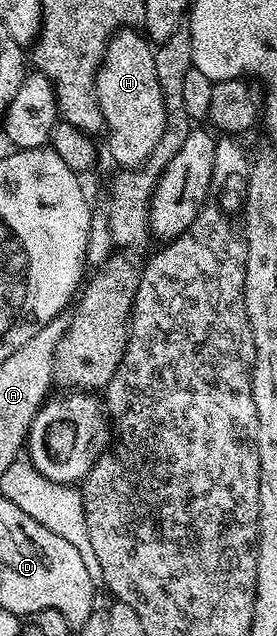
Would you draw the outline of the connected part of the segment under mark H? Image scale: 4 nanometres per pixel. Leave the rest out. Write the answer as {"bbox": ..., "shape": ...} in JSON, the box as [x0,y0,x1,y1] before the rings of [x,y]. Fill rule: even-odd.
{"bbox":[95,28,165,168],"shape":[[[122,28],[109,39],[105,61],[97,70],[95,92],[109,134],[110,156],[121,168],[145,165],[165,131],[165,97],[155,76],[155,50],[144,33]]]}

